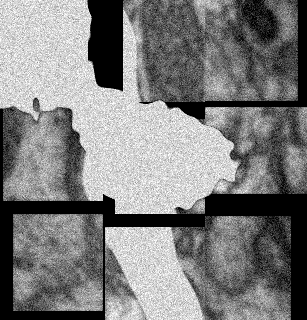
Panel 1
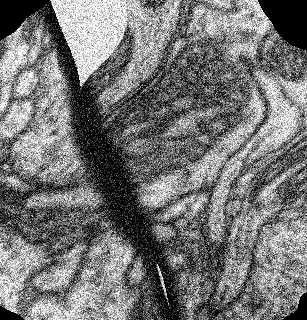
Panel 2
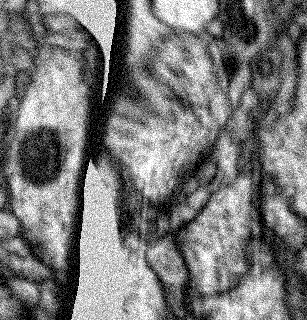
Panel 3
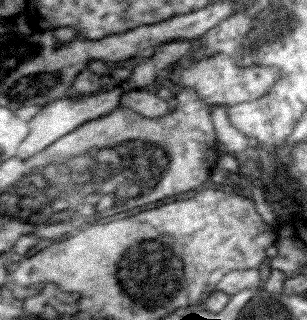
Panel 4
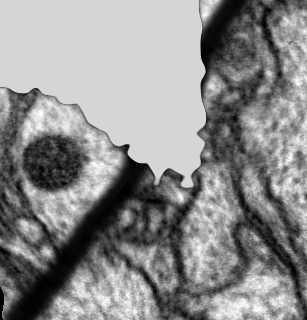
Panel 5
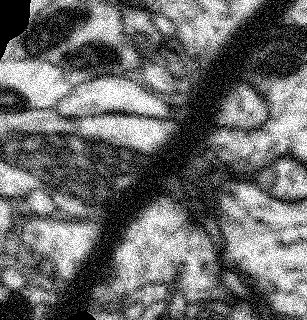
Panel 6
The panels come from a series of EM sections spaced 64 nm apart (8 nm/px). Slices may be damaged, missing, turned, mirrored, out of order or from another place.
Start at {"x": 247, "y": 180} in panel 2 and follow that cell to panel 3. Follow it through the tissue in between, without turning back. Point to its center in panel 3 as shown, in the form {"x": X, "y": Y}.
{"x": 241, "y": 124}

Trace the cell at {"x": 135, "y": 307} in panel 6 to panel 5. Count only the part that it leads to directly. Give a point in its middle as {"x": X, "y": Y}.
{"x": 32, "y": 230}

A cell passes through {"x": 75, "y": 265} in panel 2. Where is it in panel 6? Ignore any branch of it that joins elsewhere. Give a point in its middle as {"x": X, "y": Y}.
{"x": 290, "y": 179}

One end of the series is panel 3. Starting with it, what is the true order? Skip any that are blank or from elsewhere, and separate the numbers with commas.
3, 5, 1, 6, 4, 2

